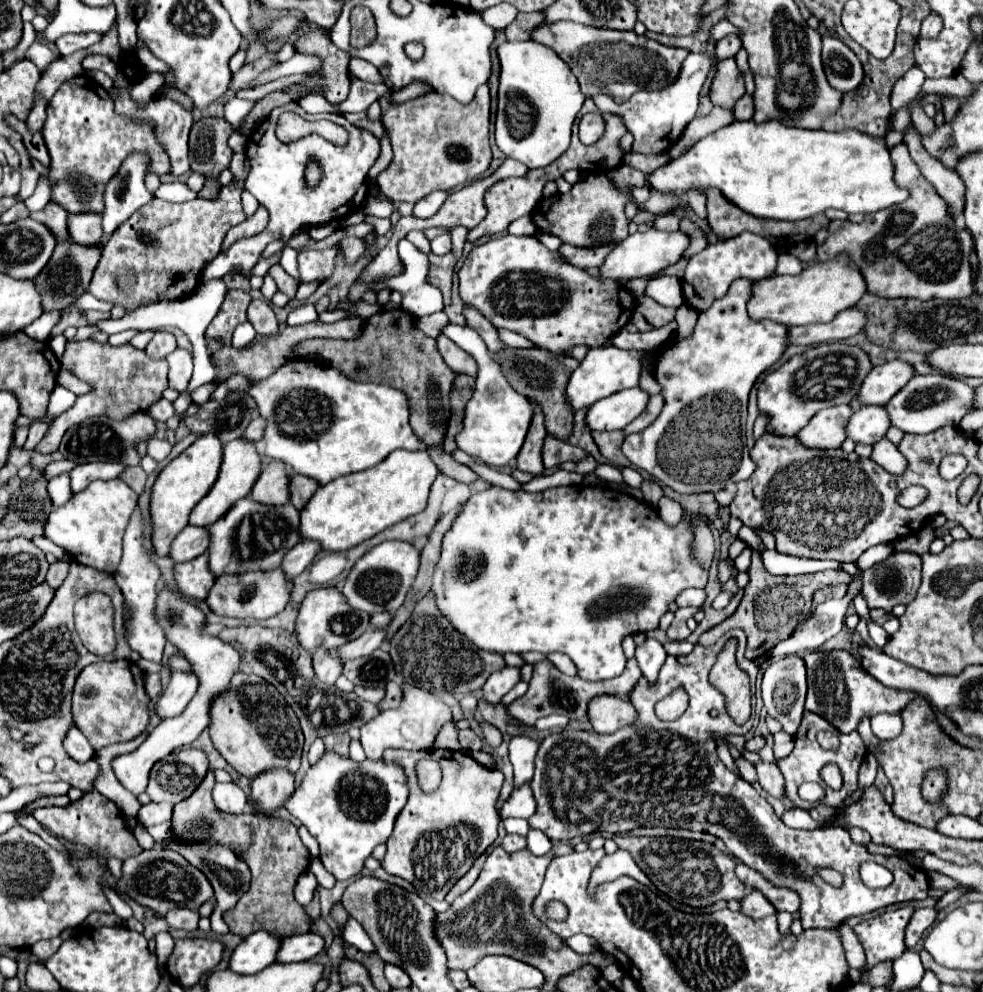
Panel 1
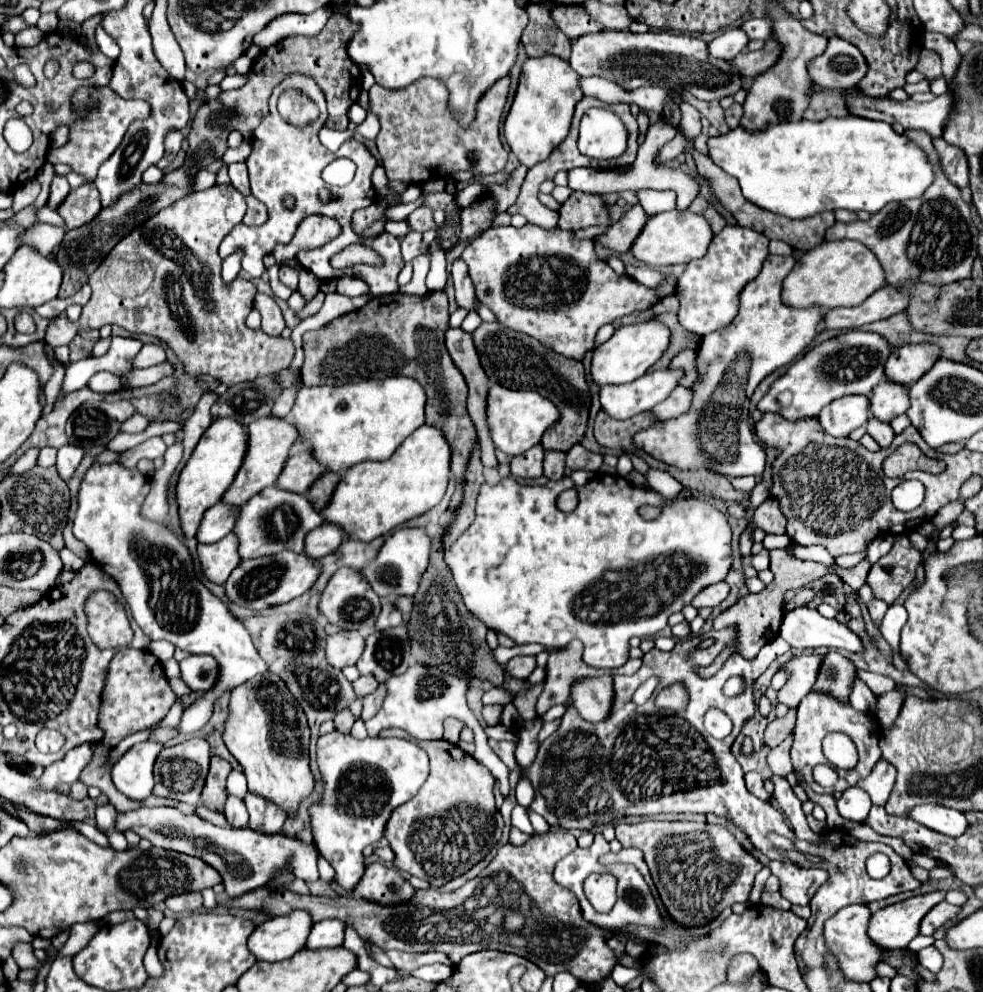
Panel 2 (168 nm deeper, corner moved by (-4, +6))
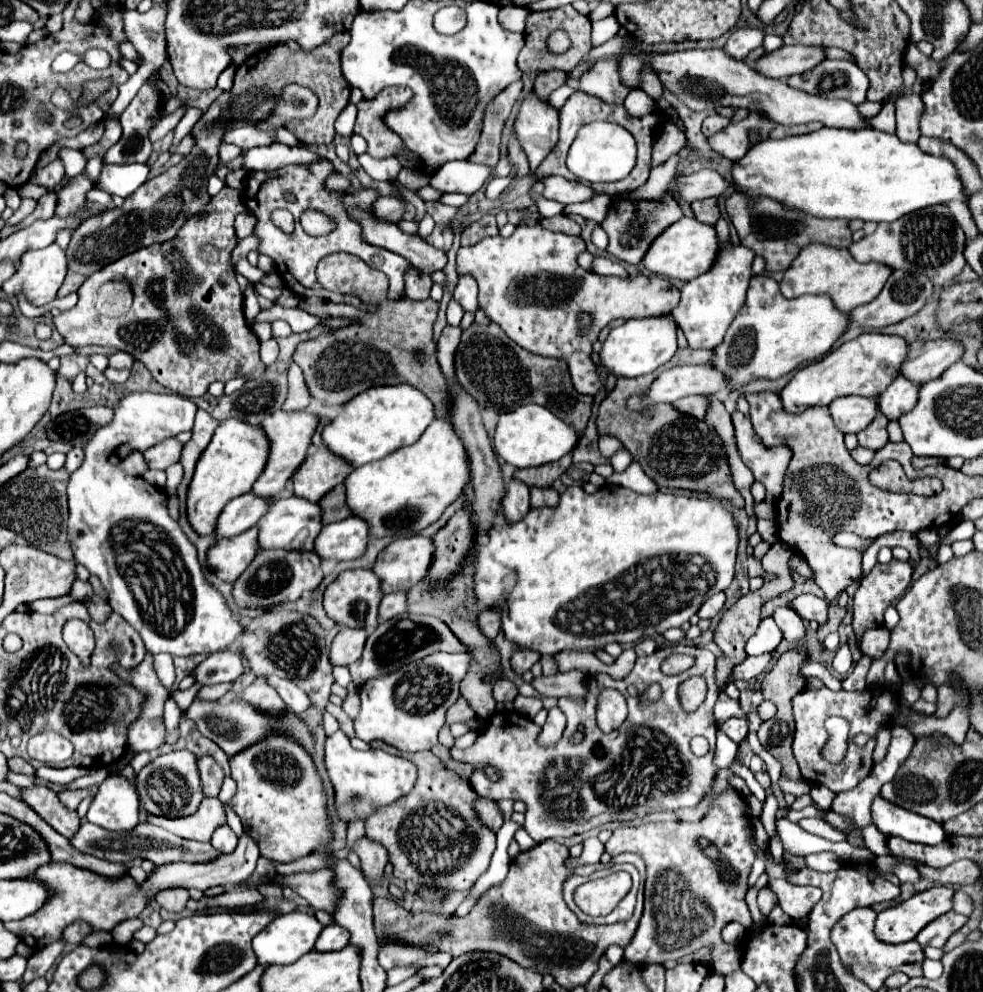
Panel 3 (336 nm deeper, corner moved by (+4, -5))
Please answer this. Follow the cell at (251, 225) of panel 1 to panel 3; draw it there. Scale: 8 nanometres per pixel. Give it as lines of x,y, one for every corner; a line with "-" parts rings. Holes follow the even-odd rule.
251,211
241,213
241,215
237,217
237,221
235,221
237,237
239,237
239,239
245,239
247,235
251,235
253,229
255,229
255,225
257,225
257,219
255,219
255,215
253,215

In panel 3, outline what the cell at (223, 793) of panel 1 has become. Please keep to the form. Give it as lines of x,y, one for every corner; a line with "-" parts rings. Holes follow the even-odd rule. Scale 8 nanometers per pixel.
221,825
211,839
211,845
219,851
219,853
233,853
237,847
237,835
231,831
229,825

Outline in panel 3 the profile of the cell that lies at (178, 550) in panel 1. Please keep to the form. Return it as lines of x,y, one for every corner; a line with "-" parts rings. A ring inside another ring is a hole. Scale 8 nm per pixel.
249,491
233,501
229,501
219,515
219,525
215,529
217,539
223,537
235,537
237,533
243,533
245,529
251,529
257,525
257,521
269,511
269,497
259,497
257,493

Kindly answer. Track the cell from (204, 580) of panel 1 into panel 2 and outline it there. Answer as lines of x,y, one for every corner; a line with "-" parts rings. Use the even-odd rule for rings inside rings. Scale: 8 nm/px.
227,534
223,540
211,546
197,546
201,572
207,580
215,584
227,582
231,570
241,562
235,546
237,546
235,534

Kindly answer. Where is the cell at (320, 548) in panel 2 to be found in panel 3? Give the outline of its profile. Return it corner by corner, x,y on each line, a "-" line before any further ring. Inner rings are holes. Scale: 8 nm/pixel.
353,515
337,523
329,523
315,539
315,553
321,559
351,561
359,559
369,543
367,521

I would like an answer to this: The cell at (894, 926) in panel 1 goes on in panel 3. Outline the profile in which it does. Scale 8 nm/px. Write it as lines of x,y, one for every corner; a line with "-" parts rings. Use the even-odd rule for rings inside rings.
939,885
939,887
933,887
933,889
921,891
921,893
909,897
907,901
899,903
899,905
883,909
879,913
879,917
877,917
877,923
875,923
875,935
879,935
881,941
885,941
885,943
903,943
903,941
915,939
917,933
927,923
931,923
939,915
943,915
943,913
947,913
947,911
953,909
953,895
955,895
955,889

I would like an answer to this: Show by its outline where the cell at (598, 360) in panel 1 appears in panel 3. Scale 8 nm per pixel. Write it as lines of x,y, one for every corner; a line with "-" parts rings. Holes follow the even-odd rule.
671,313
657,317
627,319
621,327
611,329
601,349
601,363
617,377
639,377
665,365
677,351
677,321

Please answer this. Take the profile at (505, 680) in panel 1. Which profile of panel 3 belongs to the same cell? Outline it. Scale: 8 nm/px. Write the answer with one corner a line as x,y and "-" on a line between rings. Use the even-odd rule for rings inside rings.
517,647
513,653
511,653
511,669
515,673
525,673
527,669
531,669
537,661
539,661
539,653
533,651
533,649
527,649
527,647

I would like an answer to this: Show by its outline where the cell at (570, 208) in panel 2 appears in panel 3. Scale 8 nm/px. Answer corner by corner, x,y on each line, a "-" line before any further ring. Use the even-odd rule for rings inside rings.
555,215
551,219
541,219
539,223
549,231
559,231
559,233
565,233
565,235
579,235
581,233
581,227
565,215

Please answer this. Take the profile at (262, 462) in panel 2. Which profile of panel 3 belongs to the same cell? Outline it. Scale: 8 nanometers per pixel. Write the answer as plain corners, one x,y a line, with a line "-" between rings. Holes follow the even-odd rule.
277,409
275,413
267,415
261,423
263,431
271,439
271,457
265,465
265,471
261,473
259,481
253,485
253,493
259,493
263,497
275,497
279,491
285,489
287,481
293,477
293,473
299,469
299,465
307,457
307,449
311,445
311,437
319,425
319,417
309,411
283,411

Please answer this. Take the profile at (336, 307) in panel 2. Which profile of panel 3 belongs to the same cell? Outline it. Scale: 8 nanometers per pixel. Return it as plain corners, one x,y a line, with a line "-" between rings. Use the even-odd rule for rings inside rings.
293,363
291,369
289,369
289,395
287,395
287,401
283,405
285,411
301,411
301,409
307,409
309,401
311,401
311,393
305,385
305,379
303,379
303,373
301,369

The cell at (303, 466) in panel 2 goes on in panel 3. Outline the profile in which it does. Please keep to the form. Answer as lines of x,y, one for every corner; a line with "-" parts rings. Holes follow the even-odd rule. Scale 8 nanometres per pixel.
323,445
315,451
315,455
309,455
305,463
297,469
293,477
295,495
317,503
327,491
343,483
351,471
353,465
349,461
335,455

